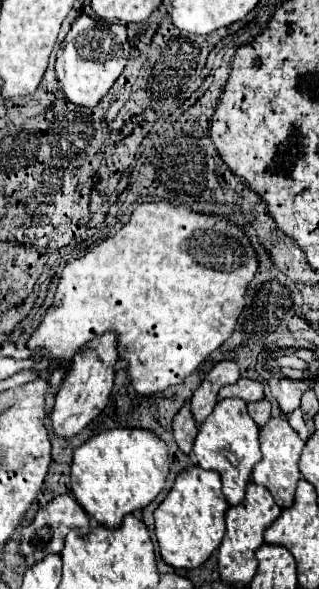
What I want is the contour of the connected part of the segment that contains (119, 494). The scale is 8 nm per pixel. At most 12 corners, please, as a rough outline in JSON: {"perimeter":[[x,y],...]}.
{"perimeter":[[110,429],[74,451],[72,495],[106,529],[164,489],[168,447]]}

